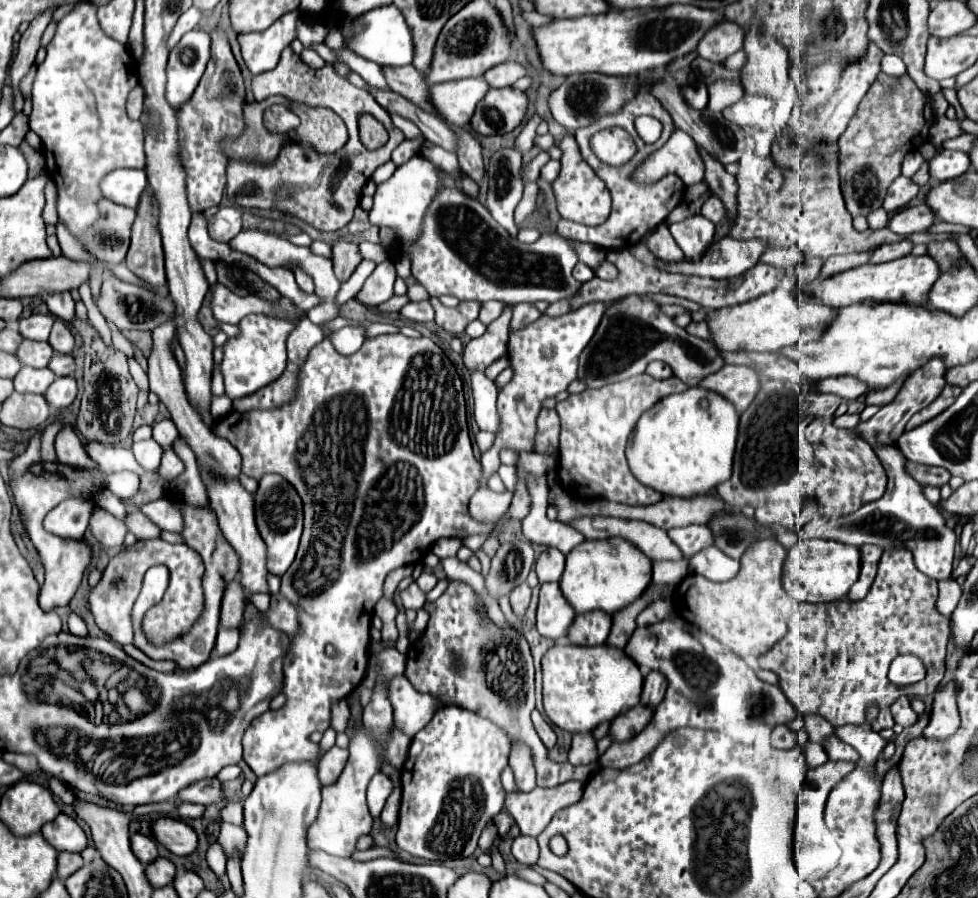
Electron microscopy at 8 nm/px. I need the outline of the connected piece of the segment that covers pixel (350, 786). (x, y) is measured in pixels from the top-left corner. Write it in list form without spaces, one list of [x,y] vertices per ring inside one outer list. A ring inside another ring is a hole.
[[[363,727],[359,729],[359,733],[349,743],[349,761],[347,761],[341,777],[335,783],[323,787],[323,801],[319,807],[319,815],[307,831],[309,849],[321,849],[321,851],[325,851],[329,855],[337,855],[337,857],[351,857],[355,851],[357,839],[361,835],[371,833],[371,829],[373,829],[373,817],[369,815],[367,801],[365,801],[365,789],[367,789],[369,779],[379,771],[381,761],[389,761],[401,769],[409,743],[411,743],[411,739],[407,735],[401,735],[401,731],[393,731],[389,743],[385,743],[385,747],[381,747],[369,739],[369,735],[365,733]]]

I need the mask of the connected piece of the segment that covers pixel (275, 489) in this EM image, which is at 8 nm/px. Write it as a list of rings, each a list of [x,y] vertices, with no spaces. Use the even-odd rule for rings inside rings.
[[[263,475],[259,481],[259,489],[255,493],[255,517],[257,527],[267,543],[267,569],[273,575],[283,575],[295,559],[301,529],[303,529],[303,503],[301,497],[293,491],[293,487],[281,479],[281,475]]]

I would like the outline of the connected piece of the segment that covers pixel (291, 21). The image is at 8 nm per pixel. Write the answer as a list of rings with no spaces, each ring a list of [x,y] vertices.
[[[297,9],[297,11],[283,15],[279,21],[275,21],[265,31],[237,35],[243,61],[253,75],[271,71],[279,63],[281,51],[287,45],[291,45],[291,41],[297,37],[295,23],[299,17],[301,17],[301,11]]]

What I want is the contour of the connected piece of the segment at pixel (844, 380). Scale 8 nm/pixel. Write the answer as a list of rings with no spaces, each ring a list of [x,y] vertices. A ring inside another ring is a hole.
[[[835,377],[835,379],[823,379],[817,383],[815,391],[819,393],[833,393],[844,400],[855,400],[861,395],[867,395],[871,389],[853,377]]]

